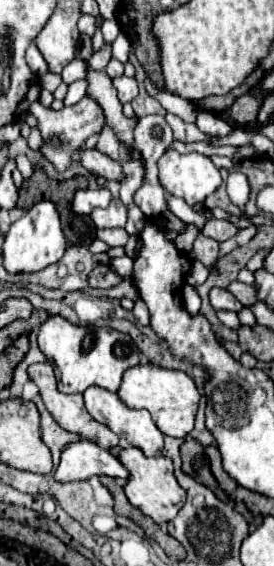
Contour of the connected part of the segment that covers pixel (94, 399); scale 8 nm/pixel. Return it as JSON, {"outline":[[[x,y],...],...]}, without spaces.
{"outline":[[[89,387],[83,395],[85,395],[85,407],[87,407],[87,411],[91,413],[91,417],[93,417],[97,423],[107,425],[113,433],[117,433],[117,435],[119,435],[121,439],[125,439],[129,445],[141,449],[147,457],[155,457],[155,455],[161,453],[161,449],[163,449],[163,437],[165,437],[165,435],[157,429],[157,425],[153,423],[149,411],[145,411],[145,409],[141,409],[141,411],[129,409],[129,407],[117,397],[117,393],[111,393],[111,391],[101,389],[101,387]]]}

